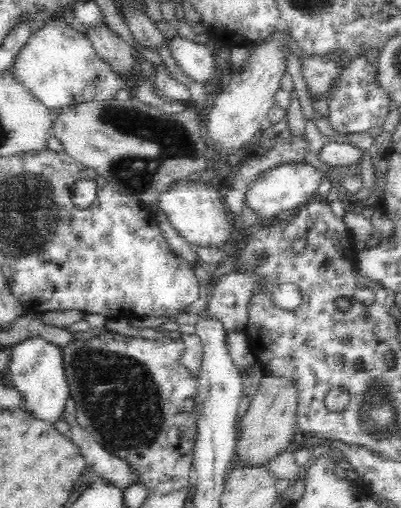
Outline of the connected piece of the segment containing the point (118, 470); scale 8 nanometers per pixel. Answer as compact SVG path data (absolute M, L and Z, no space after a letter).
M74 423L71 433L71 441L84 456L89 471L96 474L98 478L110 482L121 490L139 484L137 475L130 464L126 460L106 452L102 446L92 440L92 437L80 424Z

